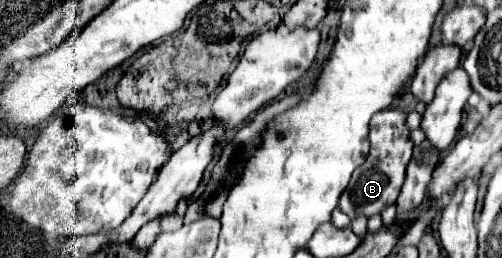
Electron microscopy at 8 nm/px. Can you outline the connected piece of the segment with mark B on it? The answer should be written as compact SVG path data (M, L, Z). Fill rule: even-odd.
M385 109L373 115L369 141L371 141L371 151L365 163L355 171L355 175L349 181L349 187L343 191L339 199L339 209L347 213L351 219L355 219L357 215L369 217L381 213L387 205L395 203L405 179L405 167L413 151L413 141L407 127L407 113L401 109Z

